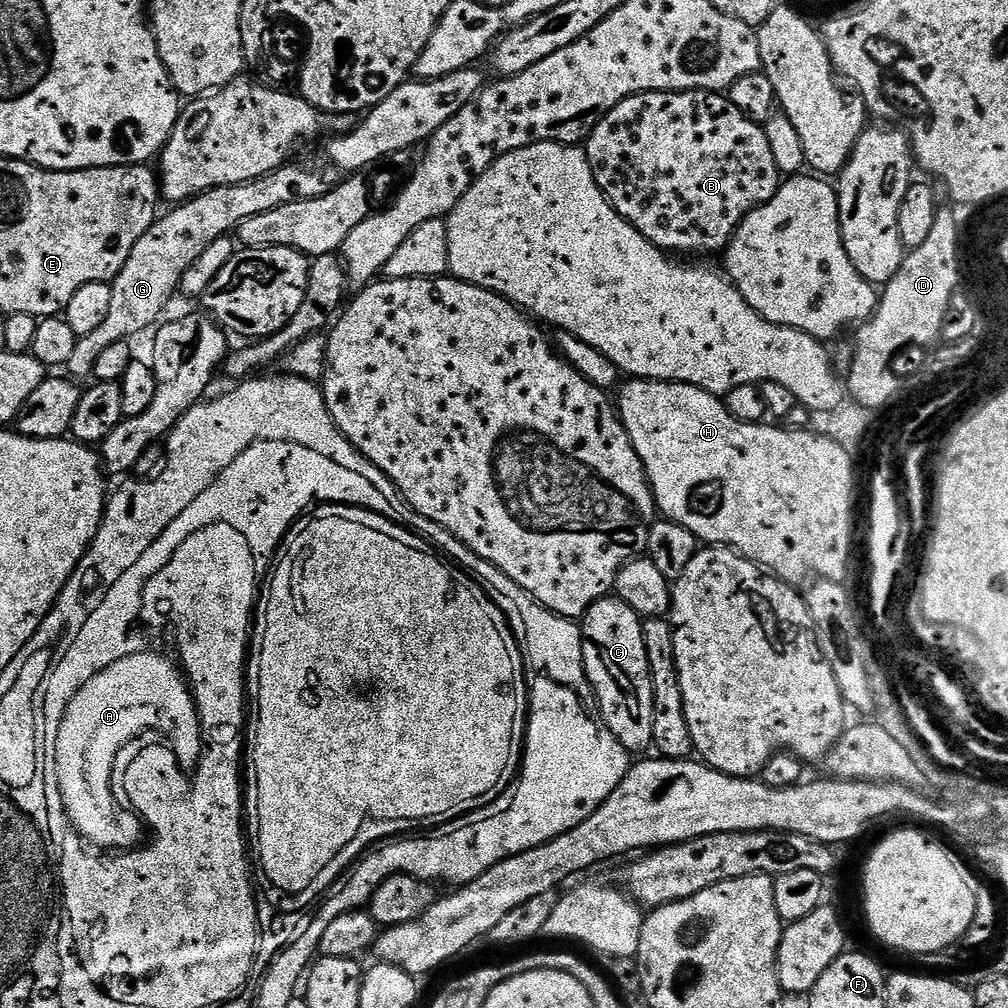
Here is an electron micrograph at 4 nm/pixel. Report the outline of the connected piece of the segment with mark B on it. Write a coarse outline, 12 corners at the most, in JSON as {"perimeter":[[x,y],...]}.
{"perimeter":[[643,92],[586,151],[655,248],[723,253],[782,183],[727,95]]}

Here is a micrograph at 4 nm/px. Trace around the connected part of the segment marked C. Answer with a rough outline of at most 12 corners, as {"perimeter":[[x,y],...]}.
{"perimeter":[[609,594],[580,624],[600,719],[651,749],[644,620]]}

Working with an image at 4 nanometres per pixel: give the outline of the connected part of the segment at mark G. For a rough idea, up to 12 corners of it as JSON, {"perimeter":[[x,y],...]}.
{"perimeter":[[289,162],[200,192],[134,242],[110,314],[77,339],[73,381],[114,342],[155,329],[182,274],[246,218],[336,188]]}

